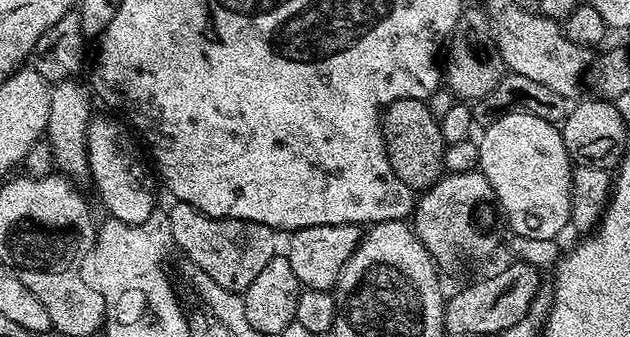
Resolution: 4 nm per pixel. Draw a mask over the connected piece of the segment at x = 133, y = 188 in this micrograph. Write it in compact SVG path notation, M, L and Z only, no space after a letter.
M97 114L88 124L87 155L90 179L93 179L96 189L110 217L118 218L125 225L143 225L148 218L155 214L154 210L154 181L142 155L136 145L137 138L131 128L117 116Z

